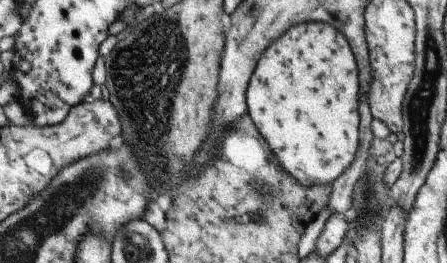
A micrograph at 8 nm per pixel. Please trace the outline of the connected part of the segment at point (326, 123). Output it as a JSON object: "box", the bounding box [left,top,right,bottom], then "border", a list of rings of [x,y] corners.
{"box":[246,24,359,186],"border":[[[296,24],[266,48],[248,81],[246,113],[278,164],[302,186],[331,184],[354,160],[359,78],[352,56],[346,40],[332,26]]]}

